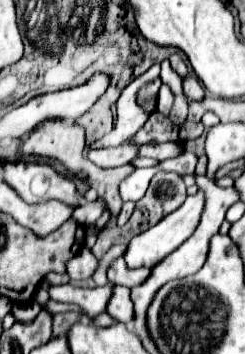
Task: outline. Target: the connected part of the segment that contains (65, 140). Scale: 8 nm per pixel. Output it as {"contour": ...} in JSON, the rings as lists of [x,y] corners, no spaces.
{"contour":[[[47,121],[43,123],[39,129],[35,129],[33,133],[29,133],[27,137],[23,137],[23,153],[33,153],[33,155],[45,155],[45,157],[55,157],[59,159],[67,171],[71,171],[73,175],[77,175],[79,179],[85,179],[89,185],[99,185],[101,187],[101,195],[105,197],[107,205],[109,205],[109,213],[115,219],[121,211],[121,197],[119,197],[119,181],[121,177],[125,177],[127,173],[133,171],[131,165],[121,165],[115,169],[101,169],[97,165],[93,165],[87,157],[85,157],[85,131],[83,127],[75,125],[75,123],[65,123],[65,121]]]}

